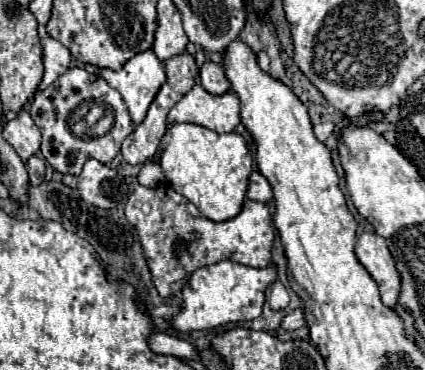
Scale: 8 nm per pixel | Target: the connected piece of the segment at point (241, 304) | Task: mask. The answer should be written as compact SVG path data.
M223 260L211 266L203 266L195 270L183 290L183 308L173 316L173 328L179 332L207 330L217 328L229 322L247 322L261 316L261 308L265 302L265 288L277 280L275 264L267 268L251 268L245 264L235 264L233 260Z

